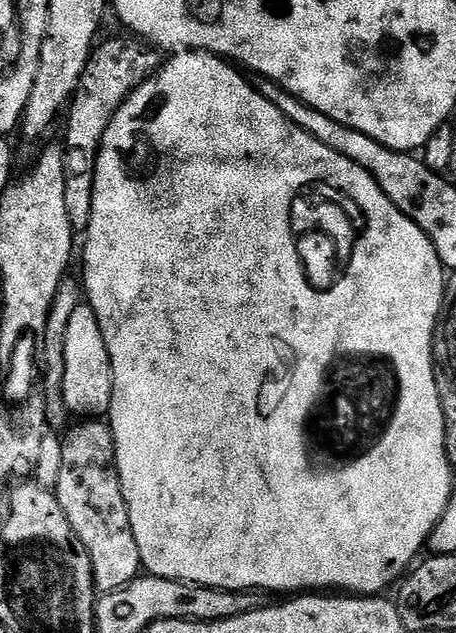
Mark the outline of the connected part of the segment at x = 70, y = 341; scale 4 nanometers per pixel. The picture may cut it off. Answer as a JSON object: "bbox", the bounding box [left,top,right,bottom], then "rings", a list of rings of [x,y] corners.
{"bbox":[62,304,112,420],"rings":[[[81,304],[74,308],[66,328],[66,372],[62,372],[62,400],[69,415],[80,420],[96,420],[111,411],[112,387],[110,352],[106,352],[106,340],[102,340],[98,316],[94,316],[91,306]]]}

